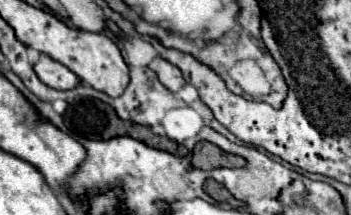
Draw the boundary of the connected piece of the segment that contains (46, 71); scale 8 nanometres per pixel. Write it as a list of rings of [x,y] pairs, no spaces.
[[[40,55],[40,61],[34,65],[34,71],[40,77],[40,81],[46,83],[52,89],[68,91],[68,89],[74,89],[80,83],[80,79],[68,67],[50,59],[48,55]]]

